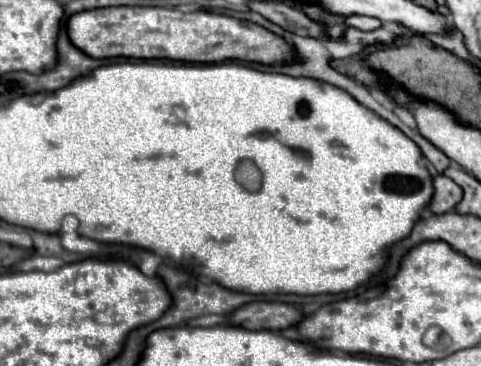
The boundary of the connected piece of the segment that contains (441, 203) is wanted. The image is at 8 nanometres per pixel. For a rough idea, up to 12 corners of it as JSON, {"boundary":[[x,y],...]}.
{"boundary":[[436,175],[432,213],[448,213],[462,199],[460,187]]}

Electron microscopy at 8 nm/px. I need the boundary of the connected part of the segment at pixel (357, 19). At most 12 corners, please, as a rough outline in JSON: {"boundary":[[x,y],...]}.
{"boundary":[[350,15],[344,19],[354,29],[376,31],[380,19],[366,15]]}

